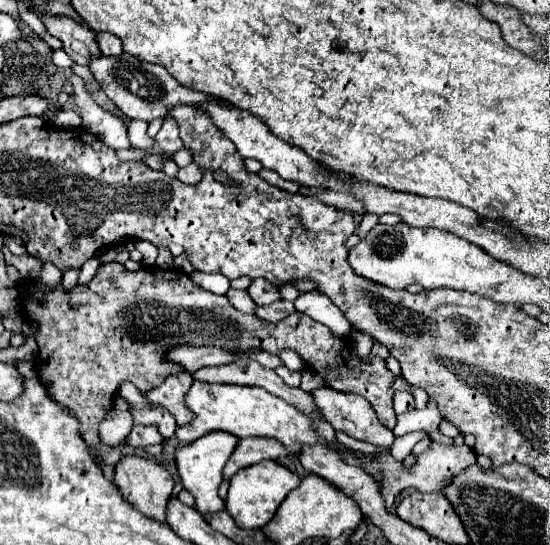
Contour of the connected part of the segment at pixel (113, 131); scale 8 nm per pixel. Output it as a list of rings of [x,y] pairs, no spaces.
[[[72,75],[72,85],[76,91],[76,105],[78,111],[82,115],[82,127],[86,131],[90,131],[92,135],[100,137],[108,147],[112,149],[132,149],[132,143],[128,139],[126,127],[122,125],[120,119],[116,119],[114,115],[110,115],[108,111],[104,111],[100,105],[96,105],[92,101],[90,95],[86,95],[84,91],[84,83],[78,75]]]

